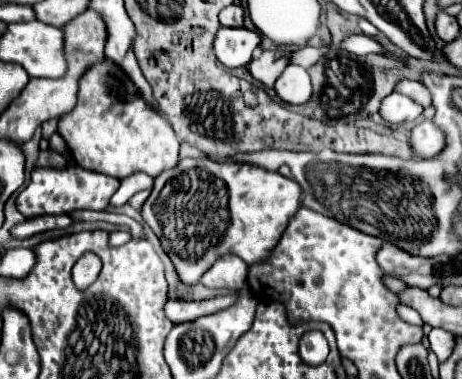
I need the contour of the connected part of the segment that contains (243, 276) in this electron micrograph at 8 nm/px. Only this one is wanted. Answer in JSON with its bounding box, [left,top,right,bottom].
[201,254,247,292]

